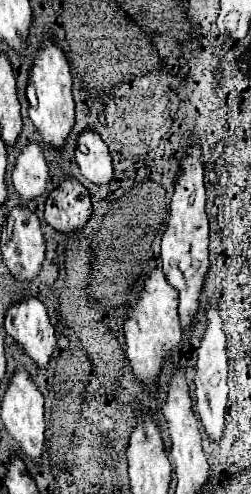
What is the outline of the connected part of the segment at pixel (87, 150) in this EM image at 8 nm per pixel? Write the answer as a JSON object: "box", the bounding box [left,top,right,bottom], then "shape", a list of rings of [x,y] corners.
{"box":[75,128,113,184],"shape":[[[89,128],[77,136],[75,160],[81,168],[81,174],[93,184],[107,184],[113,176],[113,164],[107,144],[97,132]]]}

